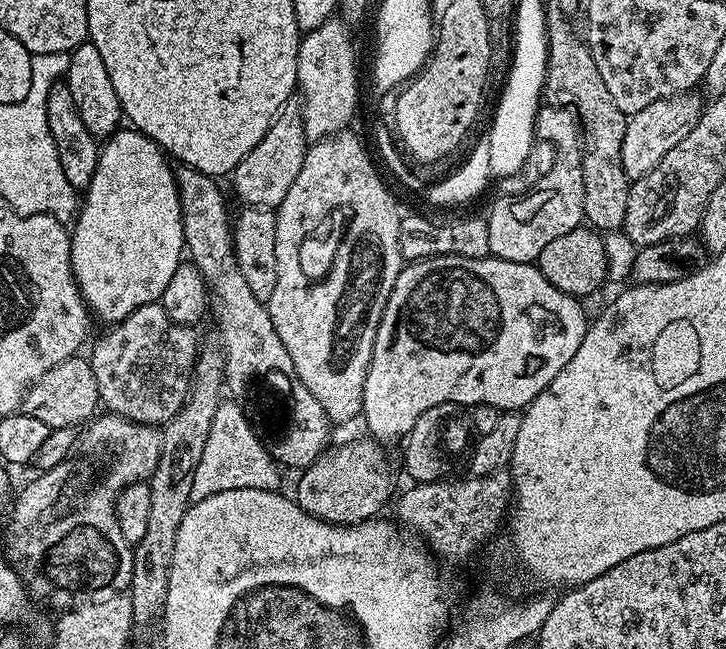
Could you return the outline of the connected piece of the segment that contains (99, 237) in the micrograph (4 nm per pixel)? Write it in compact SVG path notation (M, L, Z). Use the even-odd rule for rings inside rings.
M131 126L121 127L103 141L98 170L94 170L94 178L83 193L74 220L76 229L73 227L70 232L72 273L84 295L85 304L107 322L126 318L138 310L138 306L157 303L170 278L174 278L174 270L182 263L182 253L185 251L182 206L176 173L173 165L167 162L166 153L159 144Z

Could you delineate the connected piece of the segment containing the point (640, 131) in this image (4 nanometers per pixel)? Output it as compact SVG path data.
M694 92L680 93L652 102L638 114L629 117L622 142L623 170L630 180L645 176L672 150L697 124L703 111L703 99Z

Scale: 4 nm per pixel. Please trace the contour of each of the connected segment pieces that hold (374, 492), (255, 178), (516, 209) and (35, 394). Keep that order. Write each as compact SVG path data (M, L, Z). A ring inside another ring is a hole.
M367 439L326 450L309 468L299 473L294 499L302 510L328 524L341 526L362 524L383 513L380 511L384 503L393 499L392 472L388 469L387 454L380 449L383 447L375 439Z
M288 106L281 111L275 122L266 130L262 142L238 162L235 172L231 173L230 181L236 187L238 195L244 199L245 205L253 208L277 209L282 198L286 198L286 190L294 186L294 178L298 178L298 170L304 165L310 141L304 132L304 117L299 107Z
M548 102L540 106L536 112L535 135L542 141L549 140L556 144L556 161L548 172L548 181L541 188L528 192L525 196L500 196L486 212L488 229L490 230L490 253L497 260L509 260L515 264L531 264L536 262L542 250L554 238L567 234L581 227L584 220L584 191L582 190L582 140L578 135L578 120L573 109L561 106L556 102Z
M75 355L51 367L42 378L36 380L28 388L21 409L28 415L37 417L50 430L73 429L77 427L76 424L83 425L95 415L100 406L99 401L100 395L91 363L85 357L82 359L82 356Z

